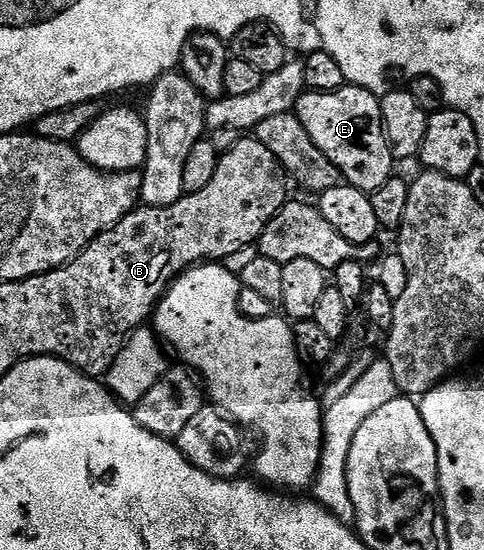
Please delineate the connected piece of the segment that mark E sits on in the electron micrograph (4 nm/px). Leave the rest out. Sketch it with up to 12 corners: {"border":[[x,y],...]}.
{"border":[[306,91],[295,112],[348,184],[394,176],[378,94]]}

